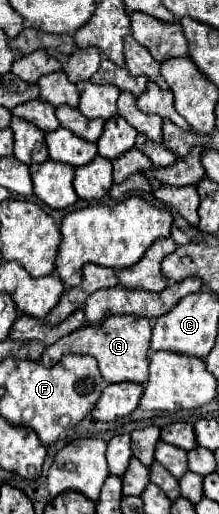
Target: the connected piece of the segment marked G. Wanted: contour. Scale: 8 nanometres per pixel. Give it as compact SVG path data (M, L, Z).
M108 316L98 324L86 324L72 334L64 336L62 342L54 342L42 354L42 364L52 366L66 354L90 354L98 360L98 368L106 382L136 382L144 384L148 378L148 348L150 348L150 320L140 316Z

